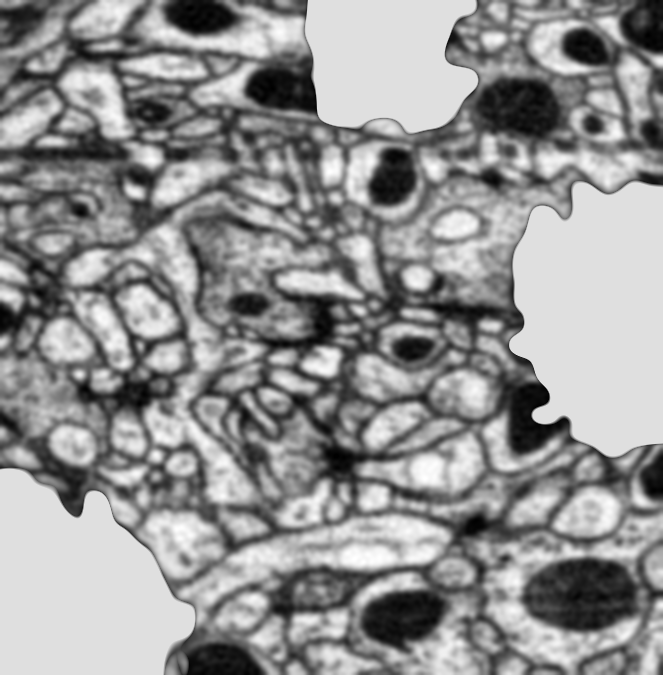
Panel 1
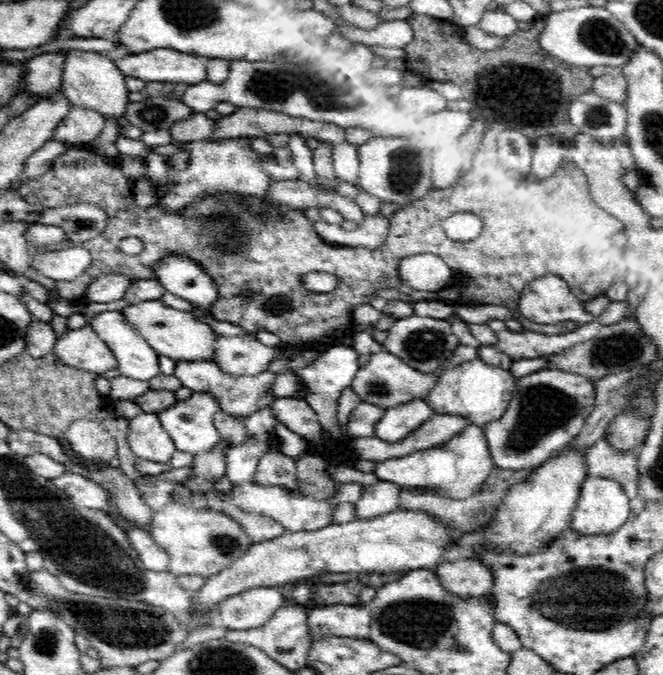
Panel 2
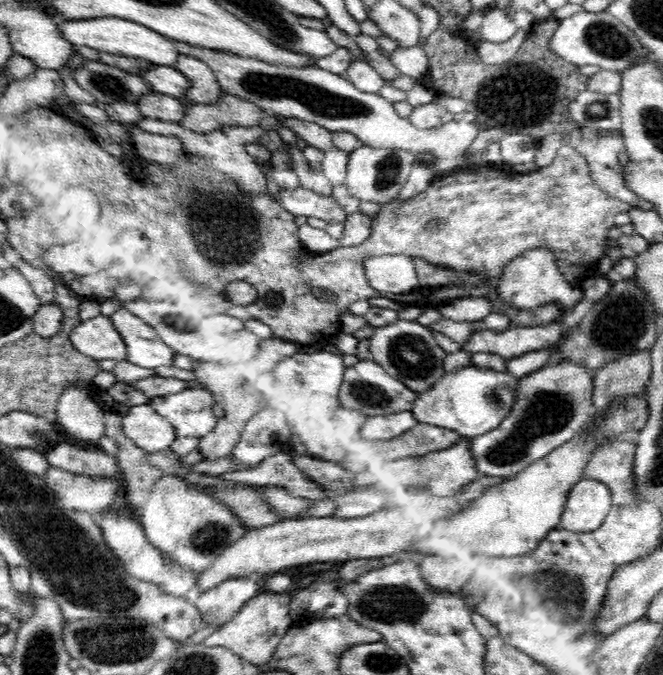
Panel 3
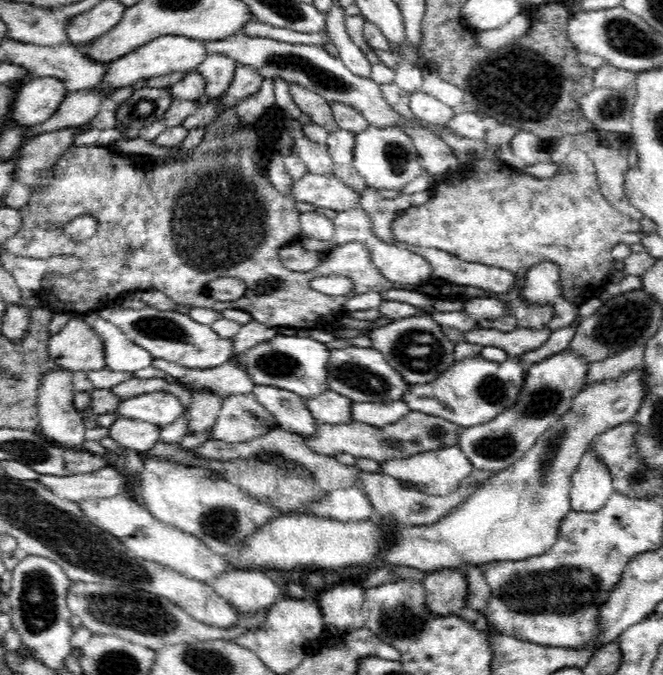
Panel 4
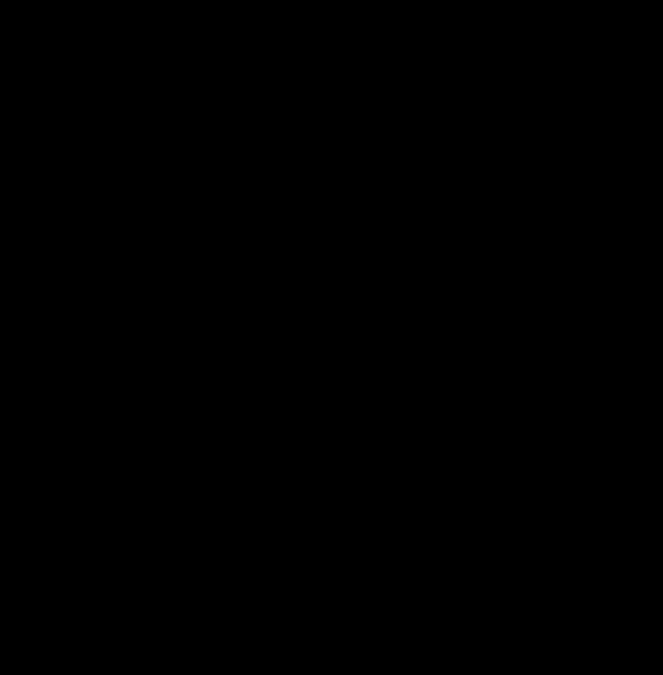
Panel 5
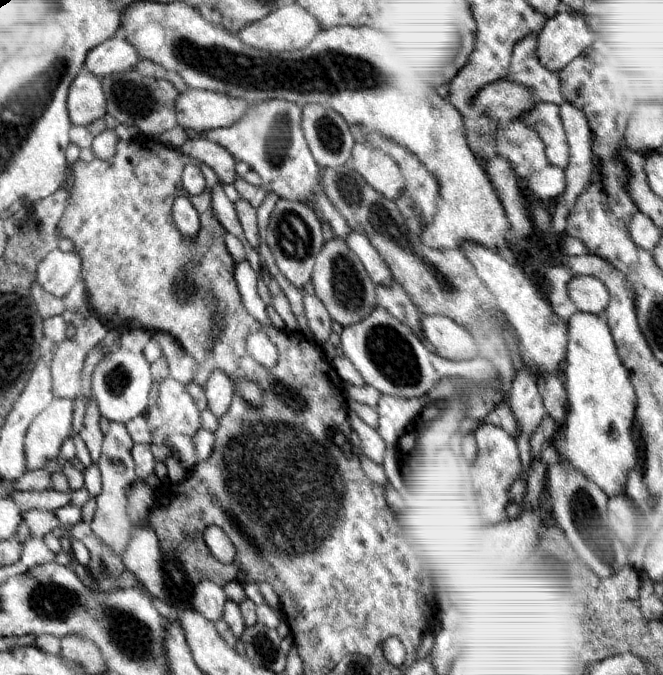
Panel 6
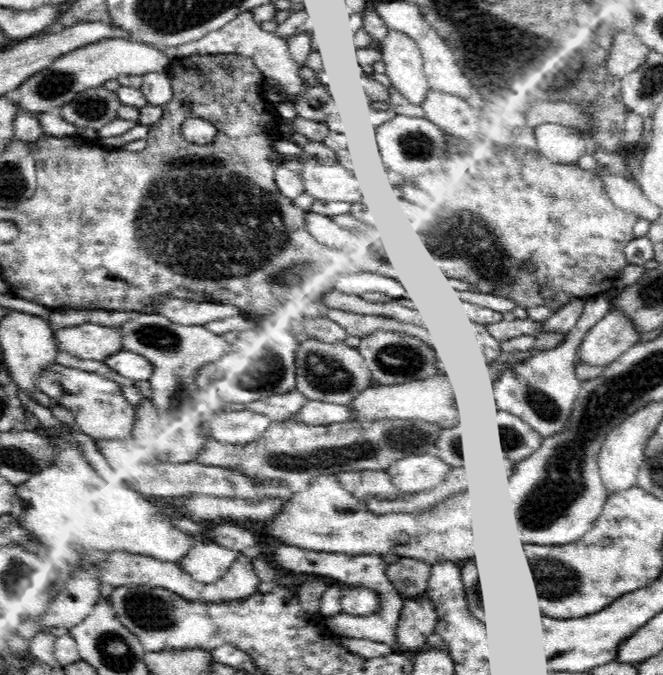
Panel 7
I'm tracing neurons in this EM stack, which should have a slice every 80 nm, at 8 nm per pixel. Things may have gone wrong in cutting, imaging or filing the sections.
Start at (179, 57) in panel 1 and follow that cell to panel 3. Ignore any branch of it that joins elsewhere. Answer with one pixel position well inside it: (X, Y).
(122, 37)

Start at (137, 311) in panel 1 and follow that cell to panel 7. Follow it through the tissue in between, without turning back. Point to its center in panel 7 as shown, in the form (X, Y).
(179, 352)

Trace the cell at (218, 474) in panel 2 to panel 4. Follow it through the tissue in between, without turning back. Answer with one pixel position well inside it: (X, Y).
(203, 413)

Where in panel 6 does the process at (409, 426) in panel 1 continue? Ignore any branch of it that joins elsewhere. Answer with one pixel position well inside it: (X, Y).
(365, 251)

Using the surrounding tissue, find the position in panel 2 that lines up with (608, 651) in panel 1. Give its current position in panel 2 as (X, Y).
(621, 658)

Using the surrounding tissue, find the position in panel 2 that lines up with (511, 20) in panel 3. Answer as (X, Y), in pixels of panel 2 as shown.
(506, 7)

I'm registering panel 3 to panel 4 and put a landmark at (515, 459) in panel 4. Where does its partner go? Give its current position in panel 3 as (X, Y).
(519, 470)

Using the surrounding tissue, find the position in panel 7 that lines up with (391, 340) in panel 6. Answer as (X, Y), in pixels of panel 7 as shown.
(271, 380)

